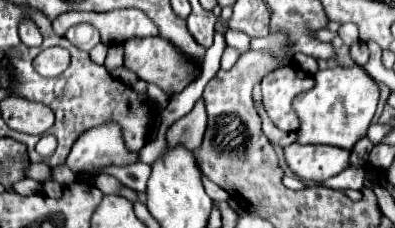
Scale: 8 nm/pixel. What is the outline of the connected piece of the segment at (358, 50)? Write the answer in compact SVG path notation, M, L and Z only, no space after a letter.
M354 43L352 47L350 47L350 57L354 59L354 63L356 65L366 65L366 61L368 61L368 47L364 45L364 43Z

